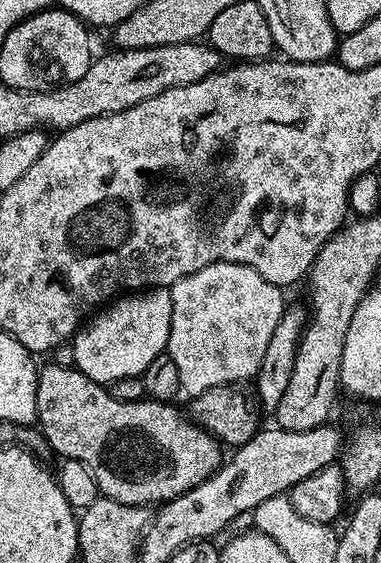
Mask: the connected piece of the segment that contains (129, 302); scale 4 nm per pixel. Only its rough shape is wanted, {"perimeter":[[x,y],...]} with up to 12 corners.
{"perimeter":[[171,289],[117,297],[71,339],[101,384],[165,353]]}

